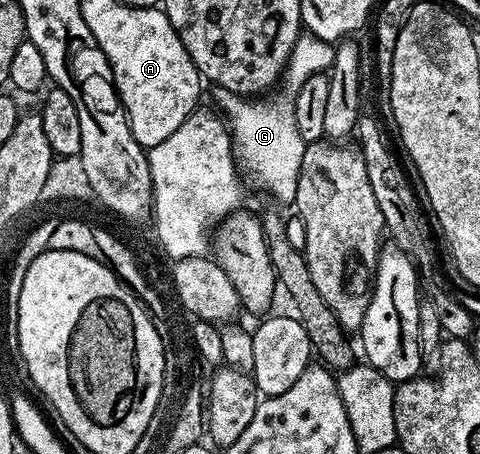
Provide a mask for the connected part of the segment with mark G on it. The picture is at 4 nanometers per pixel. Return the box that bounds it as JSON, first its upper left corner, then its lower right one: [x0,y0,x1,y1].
[215,33,336,204]

